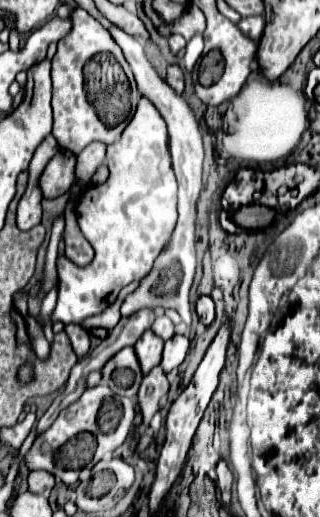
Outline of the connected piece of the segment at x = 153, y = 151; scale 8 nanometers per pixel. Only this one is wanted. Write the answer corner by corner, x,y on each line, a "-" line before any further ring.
145,96
139,100
137,110
133,114
133,120
129,122
129,128
123,130
121,138
107,146
107,164
109,164
109,180
101,186
89,186
83,190
81,200
77,204
77,222
89,244
95,248
95,258
89,266
75,266
67,258
57,260
57,272
59,272
59,300
51,314
51,324
63,322
63,324
81,324
85,318
99,314
109,304
115,302
119,290
127,286
133,280
141,280
147,276
147,272
153,268
155,258
161,254
161,248
169,234
175,228
177,222
177,180
171,168
171,156
169,156
169,138
165,120
159,116
157,108
145,100

